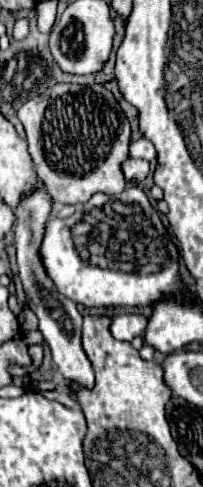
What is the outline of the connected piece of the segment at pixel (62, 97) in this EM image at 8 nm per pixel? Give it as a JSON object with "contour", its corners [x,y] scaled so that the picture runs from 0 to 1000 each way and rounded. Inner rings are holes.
{"contour":[[[266,172],[217,193],[148,201],[89,226],[89,242],[128,267],[177,353],[266,415],[414,419],[473,394],[591,398],[611,390],[591,337],[631,324],[640,251],[532,181]]]}

